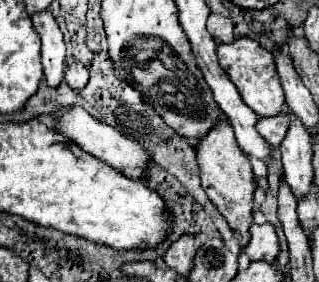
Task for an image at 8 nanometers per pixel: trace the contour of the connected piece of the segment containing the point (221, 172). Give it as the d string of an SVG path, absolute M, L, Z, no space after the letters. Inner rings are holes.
M222 117L218 119L218 125L210 129L206 137L198 139L196 145L196 159L200 165L200 177L202 177L202 187L206 189L210 201L220 209L220 213L228 219L230 227L240 231L240 247L248 243L248 227L252 225L252 193L256 189L252 167L248 161L248 155L242 153L238 147L230 123L226 123Z

